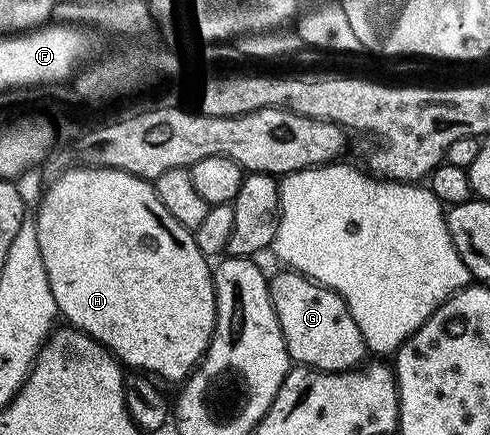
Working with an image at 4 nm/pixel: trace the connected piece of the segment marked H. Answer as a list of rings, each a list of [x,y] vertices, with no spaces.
[[[79,164],[55,175],[57,178],[48,186],[48,191],[40,198],[40,207],[36,210],[34,225],[38,232],[38,248],[42,248],[42,264],[46,264],[46,276],[50,280],[50,292],[54,292],[54,304],[59,317],[64,318],[73,330],[81,330],[88,334],[98,344],[115,356],[125,367],[136,372],[155,376],[161,383],[183,383],[191,376],[196,365],[204,359],[204,353],[212,339],[216,327],[216,287],[214,285],[214,270],[209,259],[204,257],[198,248],[193,231],[187,230],[170,211],[158,200],[155,185],[147,178],[139,178],[125,170],[115,170],[105,166],[81,166]]]

